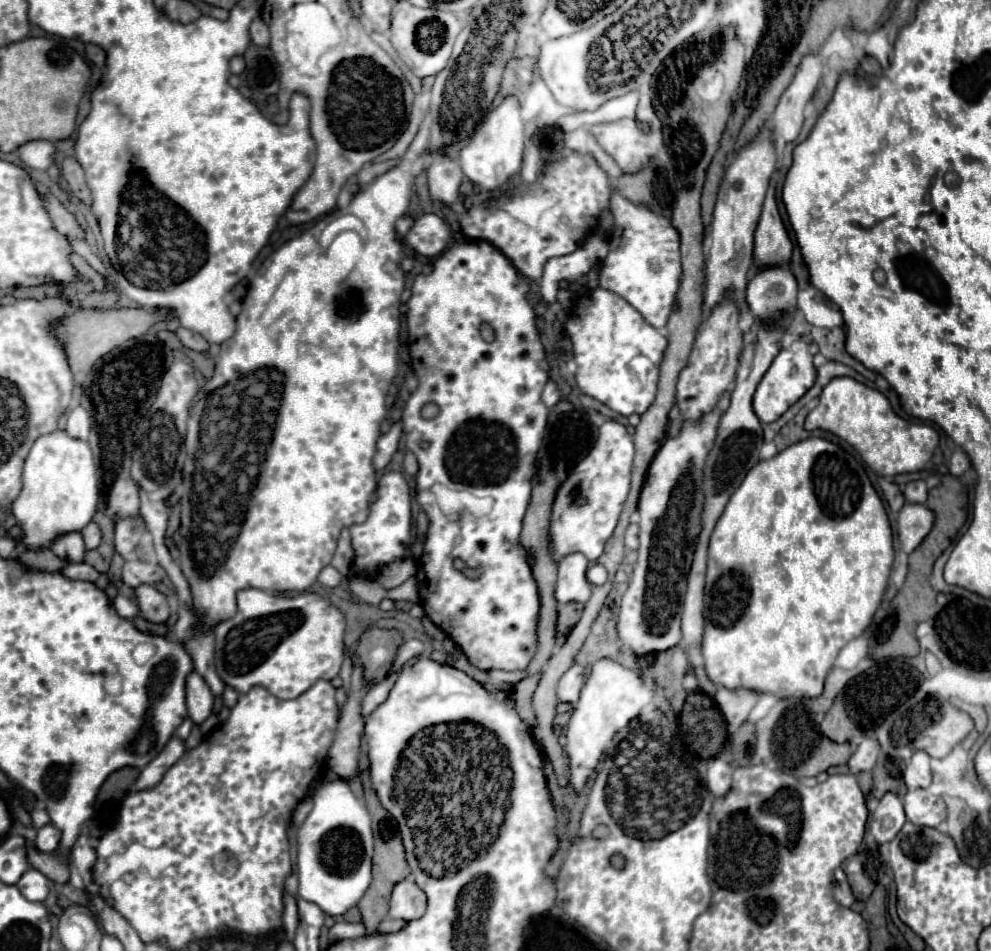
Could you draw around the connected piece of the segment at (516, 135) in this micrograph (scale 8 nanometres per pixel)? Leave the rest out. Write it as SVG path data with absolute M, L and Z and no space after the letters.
M506 97L484 121L476 127L470 143L460 151L460 167L472 185L478 185L486 193L500 191L510 177L520 173L524 151L524 127L520 121L520 105L516 97Z

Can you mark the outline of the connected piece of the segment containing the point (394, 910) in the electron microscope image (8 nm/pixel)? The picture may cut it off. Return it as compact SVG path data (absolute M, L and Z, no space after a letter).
M412 879L400 881L392 891L388 915L392 919L402 919L408 923L408 921L420 919L424 911L426 911L424 891Z

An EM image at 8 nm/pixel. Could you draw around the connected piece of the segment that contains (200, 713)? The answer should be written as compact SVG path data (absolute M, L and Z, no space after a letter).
M192 671L186 679L186 705L190 719L198 725L212 713L214 695L196 671Z

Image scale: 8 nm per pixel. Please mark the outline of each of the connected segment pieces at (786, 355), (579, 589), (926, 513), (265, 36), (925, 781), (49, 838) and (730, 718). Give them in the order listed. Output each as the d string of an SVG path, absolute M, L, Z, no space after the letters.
M798 339L790 345L790 349L782 349L774 357L770 369L762 377L752 399L752 409L756 417L760 419L760 423L766 425L766 423L774 423L776 419L780 419L780 415L786 413L814 385L814 379L816 379L816 369L812 365L812 353L808 349L808 343Z
M572 553L564 557L558 567L558 581L556 581L556 601L564 605L568 601L586 603L590 597L590 583L586 581L586 567L588 559L582 553Z
M906 503L898 517L898 539L906 553L912 553L934 525L934 511L926 505Z
M256 17L252 21L252 25L250 25L250 41L256 43L258 47L268 47L268 43L270 43L268 27L266 27L266 23L260 17Z
M916 751L912 755L910 765L904 771L904 783L908 789L926 789L932 781L932 771L930 771L930 757L924 751Z
M46 825L46 827L38 829L36 849L46 851L46 853L52 853L52 851L56 851L58 841L60 841L60 831L54 825Z
M718 687L714 701L720 707L726 723L728 723L728 731L734 733L750 715L752 707L758 703L760 693L752 691L752 689L726 689L726 687Z

